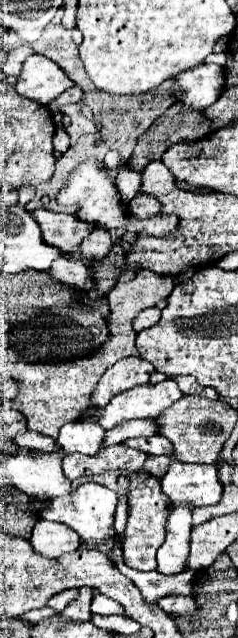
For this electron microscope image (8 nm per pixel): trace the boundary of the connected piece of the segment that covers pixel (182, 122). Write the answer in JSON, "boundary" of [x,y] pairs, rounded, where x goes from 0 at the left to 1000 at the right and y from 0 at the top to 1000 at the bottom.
{"boundary":[[[735,160],[685,182],[668,182],[626,204],[584,216],[534,260],[618,260],[634,251],[668,251],[685,238],[761,223],[819,223],[887,204],[887,188],[853,182],[853,172],[786,172],[761,160]]]}

